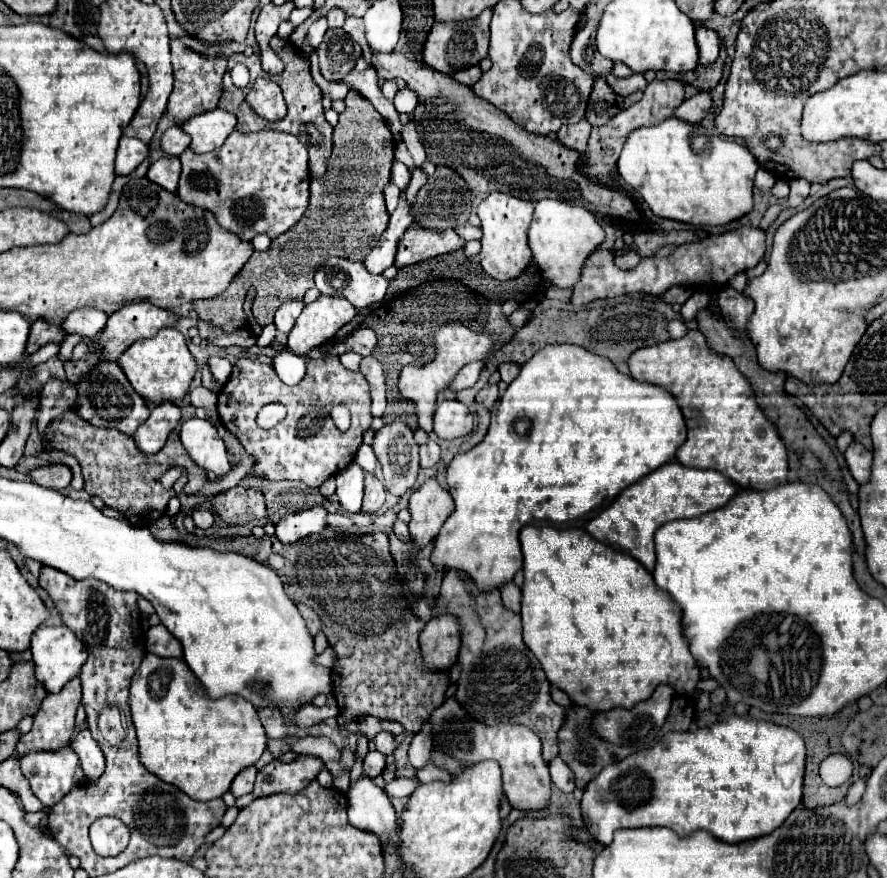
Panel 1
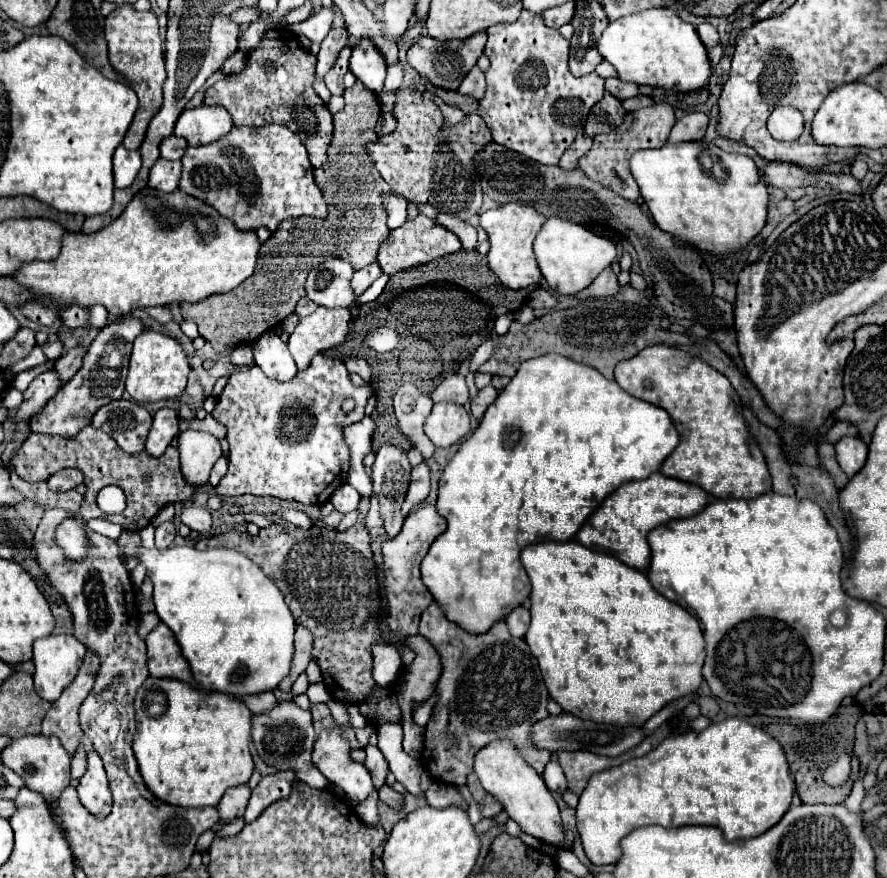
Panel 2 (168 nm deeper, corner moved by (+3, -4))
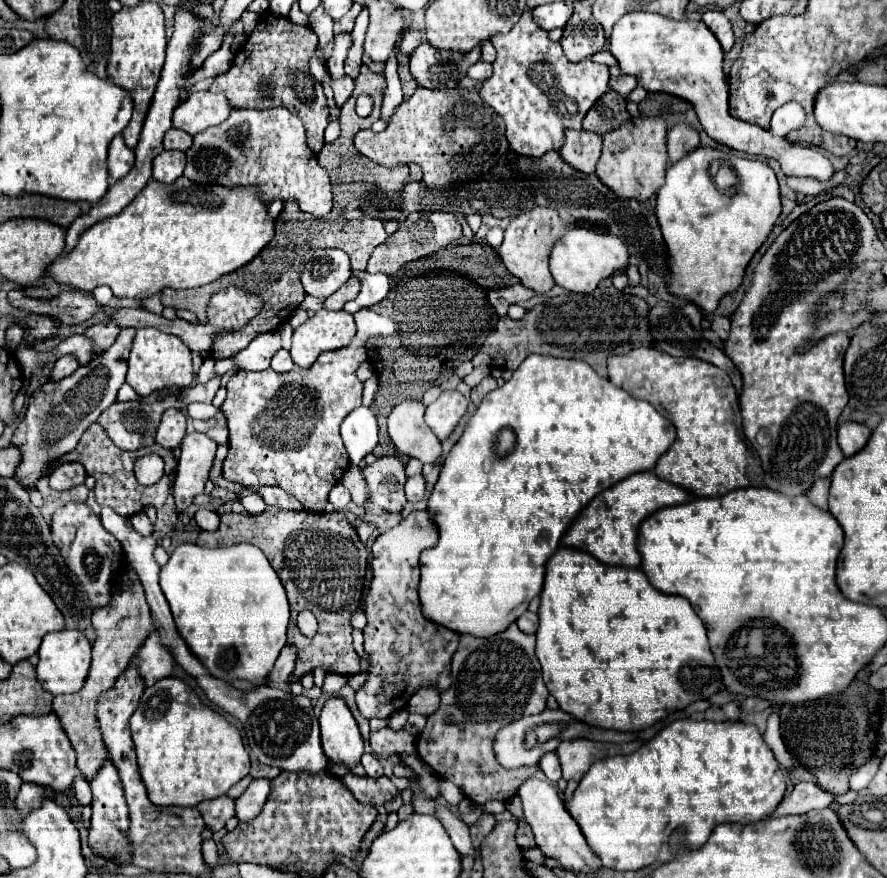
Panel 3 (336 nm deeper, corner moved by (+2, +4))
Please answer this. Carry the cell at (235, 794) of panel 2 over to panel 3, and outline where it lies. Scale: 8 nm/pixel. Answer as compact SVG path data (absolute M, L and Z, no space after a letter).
M224 794L224 796L212 798L212 800L204 800L204 802L198 806L198 810L200 810L200 814L202 814L206 826L216 832L216 830L224 828L224 824L226 824L230 818L236 816L234 804L236 804L236 800Z

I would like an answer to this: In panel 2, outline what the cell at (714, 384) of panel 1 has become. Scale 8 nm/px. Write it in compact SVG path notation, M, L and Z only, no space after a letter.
M651 346L639 352L639 356L619 362L615 366L615 382L631 396L663 408L671 416L681 438L679 446L661 466L661 472L665 476L695 484L715 498L755 498L771 490L771 474L767 470L765 456L753 440L747 422L741 414L741 408L735 408L737 394L733 386L721 372L713 370L701 358L695 358L683 350L669 346Z

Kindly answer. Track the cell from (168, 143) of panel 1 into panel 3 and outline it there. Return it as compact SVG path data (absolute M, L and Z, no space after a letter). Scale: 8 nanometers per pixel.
M170 128L164 136L164 148L166 150L186 150L188 146L192 146L192 136L184 130L176 130Z

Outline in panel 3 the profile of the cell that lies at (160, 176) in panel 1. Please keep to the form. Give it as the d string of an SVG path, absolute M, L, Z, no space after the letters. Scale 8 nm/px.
M164 150L154 158L154 172L152 178L164 184L172 184L176 178L182 176L186 166L186 154L180 150Z

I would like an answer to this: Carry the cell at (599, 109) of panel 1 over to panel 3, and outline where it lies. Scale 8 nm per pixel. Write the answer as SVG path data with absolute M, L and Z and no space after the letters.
M610 90L600 100L596 100L596 104L588 110L588 114L584 118L584 130L604 134L604 132L618 128L628 118L630 118L630 114L626 110L626 98L622 98L618 92Z

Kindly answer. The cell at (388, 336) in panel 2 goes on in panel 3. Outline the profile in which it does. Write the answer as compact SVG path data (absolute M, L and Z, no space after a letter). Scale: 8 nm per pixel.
M362 308L362 310L358 310L358 312L354 314L354 320L356 320L358 332L356 332L356 336L352 338L352 342L350 342L348 346L340 348L340 350L332 350L332 352L320 354L310 368L298 368L298 366L294 366L294 368L292 368L290 372L286 372L286 374L278 374L278 372L274 372L272 368L262 370L262 372L238 370L238 372L232 374L232 378L230 378L228 384L226 384L228 396L226 396L224 404L222 404L222 412L224 412L224 416L226 416L228 430L230 430L230 440L228 440L230 452L228 452L226 460L224 460L224 478L226 478L226 480L230 480L230 482L240 482L240 484L244 484L244 486L262 486L262 484L264 484L264 486L280 486L280 488L286 490L288 494L296 496L296 498L302 502L304 508L310 508L310 510L314 510L314 512L324 512L324 506L326 506L326 502L328 502L328 492L330 492L330 488L342 480L342 474L344 474L346 468L350 466L348 454L346 454L346 448L344 448L344 444L342 444L340 430L338 430L338 428L340 428L340 422L342 422L354 408L358 408L358 406L362 404L362 382L358 380L356 370L358 370L358 366L364 362L364 358L366 358L366 354L364 354L364 344L366 344L366 340L371 336L398 336L398 326L396 326L396 322L392 322L390 318L384 318L384 316L376 314L374 310Z

